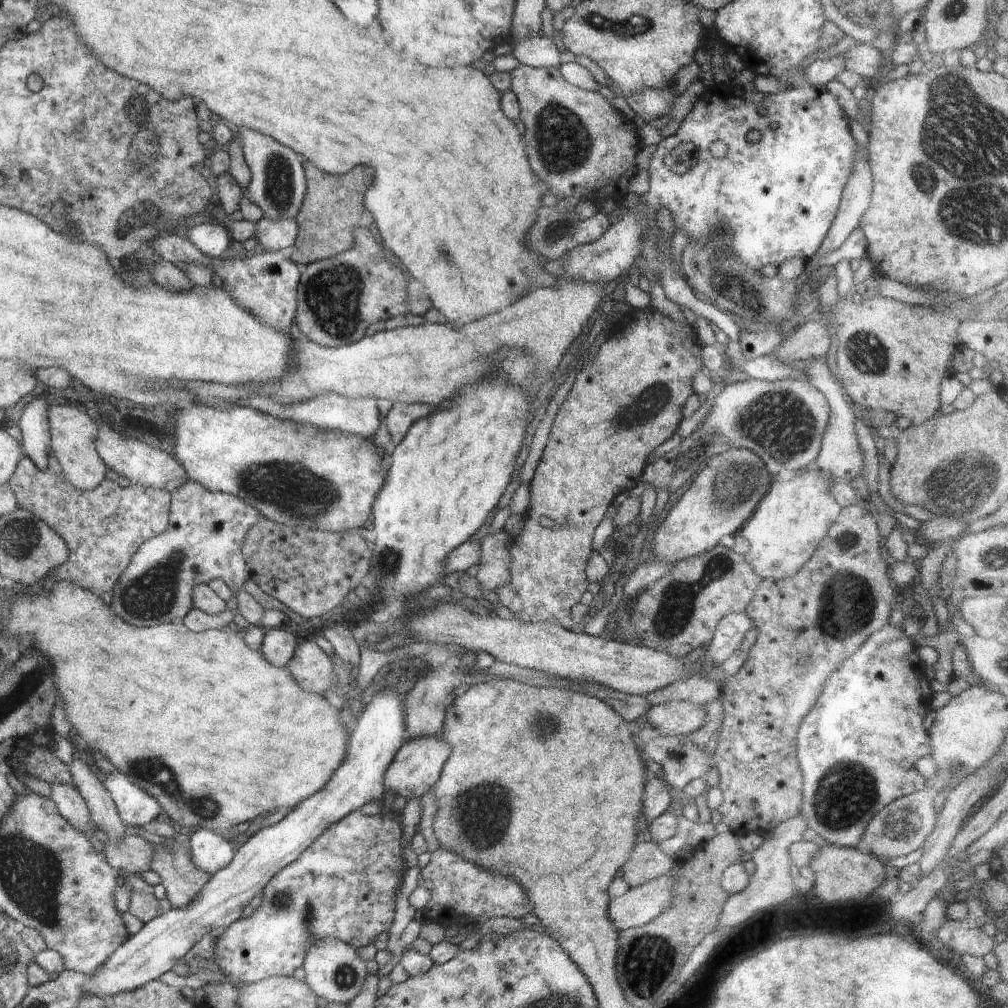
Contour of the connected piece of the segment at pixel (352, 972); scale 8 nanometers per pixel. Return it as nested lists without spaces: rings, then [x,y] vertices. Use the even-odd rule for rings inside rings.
[[[334,937],[318,939],[307,946],[301,964],[304,969],[304,982],[316,996],[322,996],[329,1002],[349,1003],[362,991],[366,977],[366,962],[356,953],[355,948]]]

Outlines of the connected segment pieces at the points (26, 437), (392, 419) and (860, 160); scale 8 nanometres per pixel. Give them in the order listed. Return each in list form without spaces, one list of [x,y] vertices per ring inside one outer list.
[[[45,396],[36,397],[25,406],[18,422],[24,454],[41,471],[49,468],[49,456],[53,452],[47,419],[48,409]]]
[[[394,403],[391,410],[382,416],[380,423],[386,424],[392,444],[397,445],[408,432],[408,429],[419,419],[433,413],[436,408],[422,403],[415,405]]]
[[[857,146],[853,167],[843,188],[839,209],[829,228],[828,234],[822,242],[820,256],[828,255],[842,246],[849,234],[859,226],[869,205],[873,187],[873,178],[868,159],[865,159],[861,148]]]

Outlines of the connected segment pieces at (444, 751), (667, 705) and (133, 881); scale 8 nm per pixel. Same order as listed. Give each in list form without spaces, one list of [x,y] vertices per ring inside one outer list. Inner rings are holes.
[[[438,736],[404,740],[385,772],[383,783],[389,795],[398,796],[406,802],[412,799],[427,800],[439,780],[442,765],[448,755],[448,742],[442,742]]]
[[[666,701],[663,704],[652,706],[647,712],[647,724],[655,728],[656,734],[675,737],[678,735],[689,735],[694,732],[705,721],[704,703],[694,704],[691,701]]]
[[[126,873],[125,876],[128,877],[125,881],[131,892],[128,912],[136,916],[145,925],[160,914],[159,900],[154,897],[139,874]]]

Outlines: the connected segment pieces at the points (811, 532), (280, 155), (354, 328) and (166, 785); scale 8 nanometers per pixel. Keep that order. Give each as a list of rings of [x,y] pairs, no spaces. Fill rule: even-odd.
[[[812,465],[803,472],[771,481],[768,492],[758,503],[750,520],[740,530],[749,544],[743,557],[761,579],[780,580],[794,576],[816,552],[830,523],[838,516],[840,505],[828,494],[830,483]]]
[[[248,128],[239,131],[243,155],[251,172],[250,182],[242,190],[242,194],[262,210],[264,219],[278,222],[296,218],[307,191],[303,160],[298,160],[298,154],[294,154],[290,148],[278,144],[276,140],[264,134],[258,134]]]
[[[356,234],[356,242],[352,241],[350,250],[307,265],[306,271],[300,275],[297,286],[294,322],[306,338],[325,347],[349,345],[359,341],[366,334],[368,326],[376,325],[380,320],[386,321],[393,316],[409,313],[409,274],[389,262],[384,255],[384,249],[385,246],[380,246],[380,242],[372,238],[372,234]]]
[[[43,581],[39,585],[32,586],[29,591],[22,587],[15,587],[15,589],[18,598],[15,603],[6,607],[3,634],[7,638],[15,636],[20,640],[26,636],[26,633],[31,634],[31,646],[52,664],[51,678],[57,692],[57,701],[60,699],[63,702],[66,718],[72,726],[73,737],[87,750],[100,752],[113,764],[116,772],[125,774],[129,780],[151,794],[163,806],[166,816],[173,820],[173,825],[177,828],[201,826],[219,835],[228,836],[232,827],[246,820],[251,821],[263,812],[274,808],[292,810],[299,802],[323,789],[338,765],[344,760],[352,726],[346,728],[346,725],[341,722],[340,712],[321,695],[301,689],[292,678],[287,666],[276,668],[259,650],[252,650],[245,643],[242,632],[234,632],[231,629],[227,632],[223,628],[219,631],[207,630],[197,633],[189,630],[182,621],[136,628],[126,624],[124,619],[115,613],[112,606],[105,603],[99,595],[68,581],[56,581],[49,589],[44,588]]]

